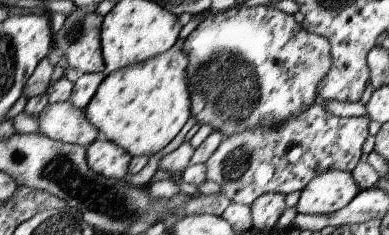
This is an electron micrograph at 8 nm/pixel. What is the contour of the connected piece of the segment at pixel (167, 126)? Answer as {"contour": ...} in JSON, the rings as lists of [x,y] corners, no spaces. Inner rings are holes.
{"contour":[[[181,34],[167,52],[120,68],[103,79],[84,108],[87,120],[99,132],[99,139],[121,146],[135,158],[153,156],[179,134],[191,116],[191,94],[187,88],[189,57],[181,48],[186,38]]]}

